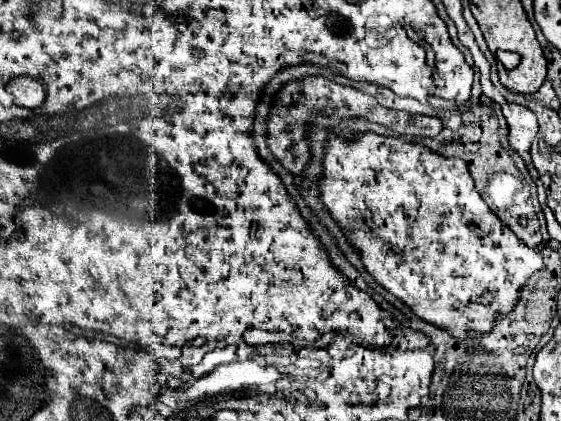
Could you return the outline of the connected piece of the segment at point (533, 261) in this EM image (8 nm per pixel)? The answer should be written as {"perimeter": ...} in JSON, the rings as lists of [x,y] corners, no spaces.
{"perimeter":[[[365,133],[365,135],[357,137],[355,141],[345,141],[345,139],[331,135],[331,139],[325,145],[325,177],[321,181],[321,201],[329,209],[331,217],[347,231],[347,239],[361,251],[367,271],[385,289],[389,289],[397,299],[401,299],[405,305],[409,305],[413,309],[413,313],[417,313],[421,319],[425,319],[429,323],[435,323],[447,331],[451,331],[455,337],[475,337],[479,333],[491,331],[495,315],[513,309],[513,305],[517,301],[519,287],[527,281],[527,277],[531,273],[535,273],[543,267],[541,255],[537,251],[533,251],[531,247],[527,247],[481,199],[481,195],[477,193],[477,189],[473,185],[469,171],[465,169],[465,161],[441,157],[419,143],[407,143],[399,137],[379,137],[375,133]]]}

